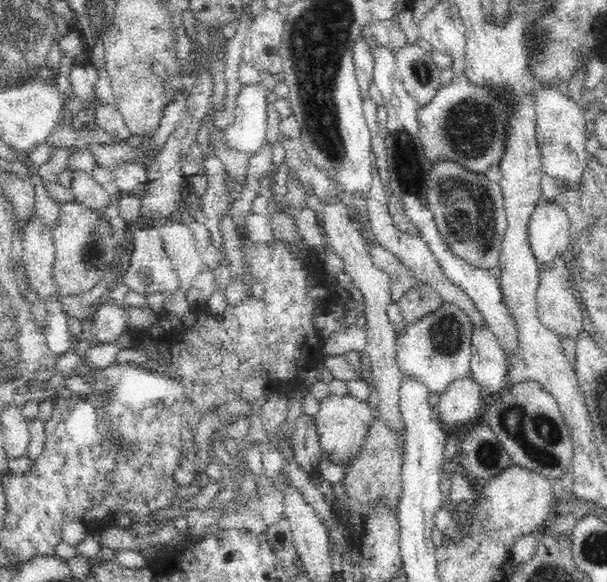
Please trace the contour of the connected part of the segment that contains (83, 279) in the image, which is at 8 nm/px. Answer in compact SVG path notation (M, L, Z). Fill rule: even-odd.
M72 202L60 205L58 222L52 227L54 260L51 273L57 292L63 295L79 295L92 290L112 268L116 258L114 232L104 211L91 209Z

